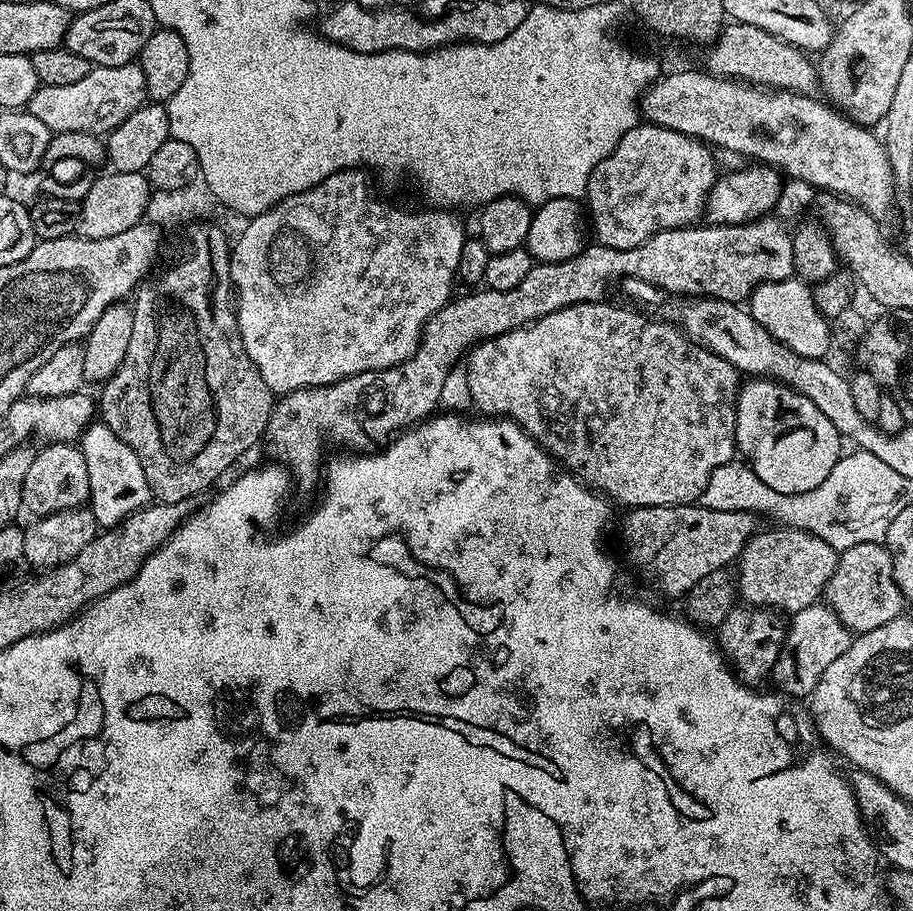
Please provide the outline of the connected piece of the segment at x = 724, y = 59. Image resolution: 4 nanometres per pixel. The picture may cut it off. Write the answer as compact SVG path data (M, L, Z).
M735 22L725 23L721 27L720 35L712 41L707 52L706 68L714 76L727 76L730 80L785 92L812 94L817 91L818 68L813 61L812 64L808 61L811 60L809 53L795 48L785 40L779 40L777 36L758 26Z

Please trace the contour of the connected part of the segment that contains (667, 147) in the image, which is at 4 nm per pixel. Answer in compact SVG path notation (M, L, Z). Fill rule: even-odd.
M637 123L636 127L622 134L618 146L614 146L612 153L602 158L598 166L594 166L588 179L586 208L590 213L591 231L592 228L596 231L595 239L607 248L630 250L634 246L642 246L654 234L665 232L668 228L682 228L699 221L704 216L708 192L716 185L718 175L716 160L711 154L713 155L693 136L678 134L657 124Z

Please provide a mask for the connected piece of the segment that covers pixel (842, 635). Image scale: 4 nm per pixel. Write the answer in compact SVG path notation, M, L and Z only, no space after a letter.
M823 602L806 606L806 610L798 610L791 620L778 662L772 667L771 679L776 680L777 686L781 688L777 689L785 697L804 696L808 698L818 686L822 674L826 674L826 666L830 666L834 658L846 654L846 650L852 645L854 636L840 621L838 614L834 614L831 608Z

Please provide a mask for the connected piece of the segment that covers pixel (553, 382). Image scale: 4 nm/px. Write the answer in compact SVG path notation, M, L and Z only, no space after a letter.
M609 302L575 304L566 306L554 314L546 314L525 328L515 328L492 340L483 341L471 349L466 356L470 398L473 405L481 408L488 418L512 420L534 442L538 442L551 456L564 465L573 476L584 481L590 488L608 497L613 505L625 504L625 509L653 508L671 504L694 504L703 497L706 482L718 466L733 463L736 447L736 397L740 395L741 373L737 372L726 358L718 358L701 344L694 343L682 329L663 319L651 320L640 312L628 308L615 308Z

